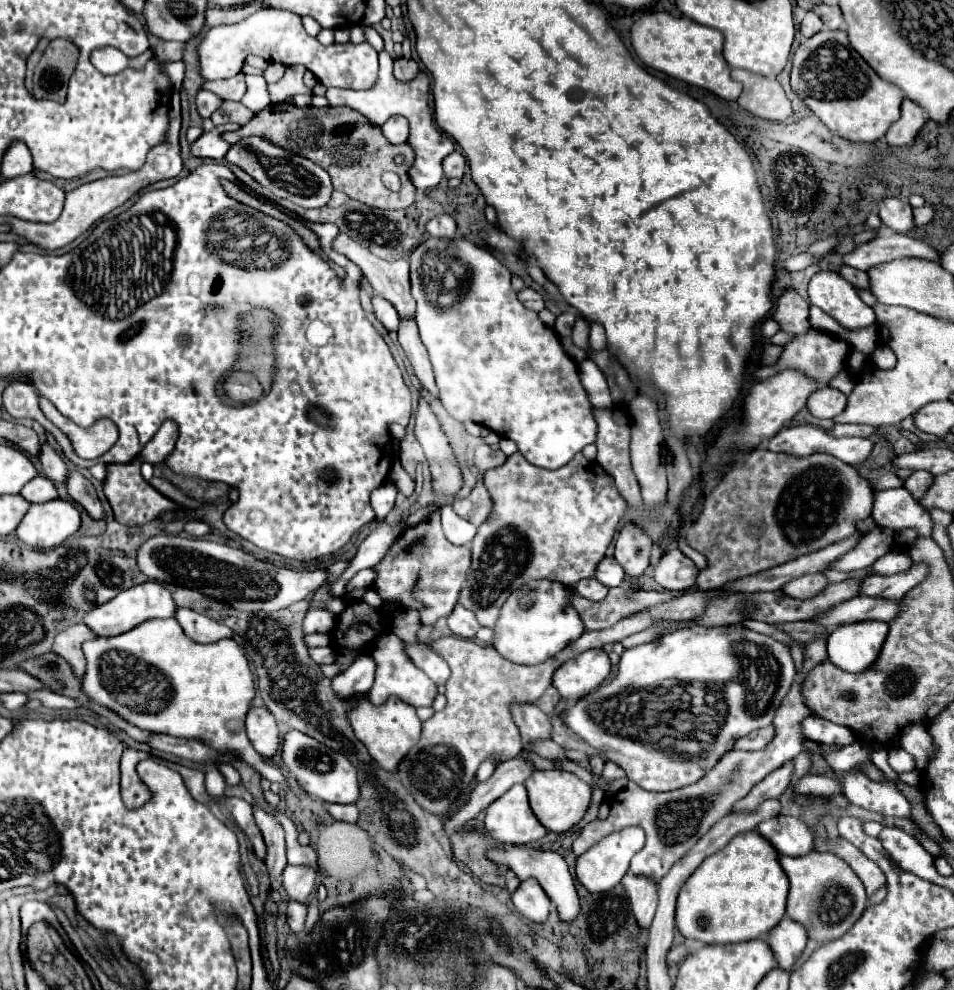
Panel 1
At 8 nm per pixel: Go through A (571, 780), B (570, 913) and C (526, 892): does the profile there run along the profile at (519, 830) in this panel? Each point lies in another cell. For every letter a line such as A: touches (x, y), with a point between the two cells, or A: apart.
A: touches (532, 810)
B: touches (515, 845)
C: apart

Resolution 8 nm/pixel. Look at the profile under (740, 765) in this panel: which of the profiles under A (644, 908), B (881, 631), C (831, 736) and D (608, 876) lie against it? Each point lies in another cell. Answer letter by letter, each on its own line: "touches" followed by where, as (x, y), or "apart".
A: touches (643, 875)
B: touches (826, 648)
C: touches (800, 728)
D: touches (618, 831)

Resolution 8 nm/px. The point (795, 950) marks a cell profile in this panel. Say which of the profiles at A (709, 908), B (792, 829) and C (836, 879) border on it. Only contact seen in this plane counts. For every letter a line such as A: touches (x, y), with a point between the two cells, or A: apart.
A: touches (774, 926)
B: apart
C: touches (800, 925)

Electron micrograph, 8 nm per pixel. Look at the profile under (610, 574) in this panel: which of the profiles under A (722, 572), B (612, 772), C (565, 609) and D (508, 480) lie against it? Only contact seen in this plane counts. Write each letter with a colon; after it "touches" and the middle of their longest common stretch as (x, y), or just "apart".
A: apart
B: apart
C: apart
D: touches (596, 565)

